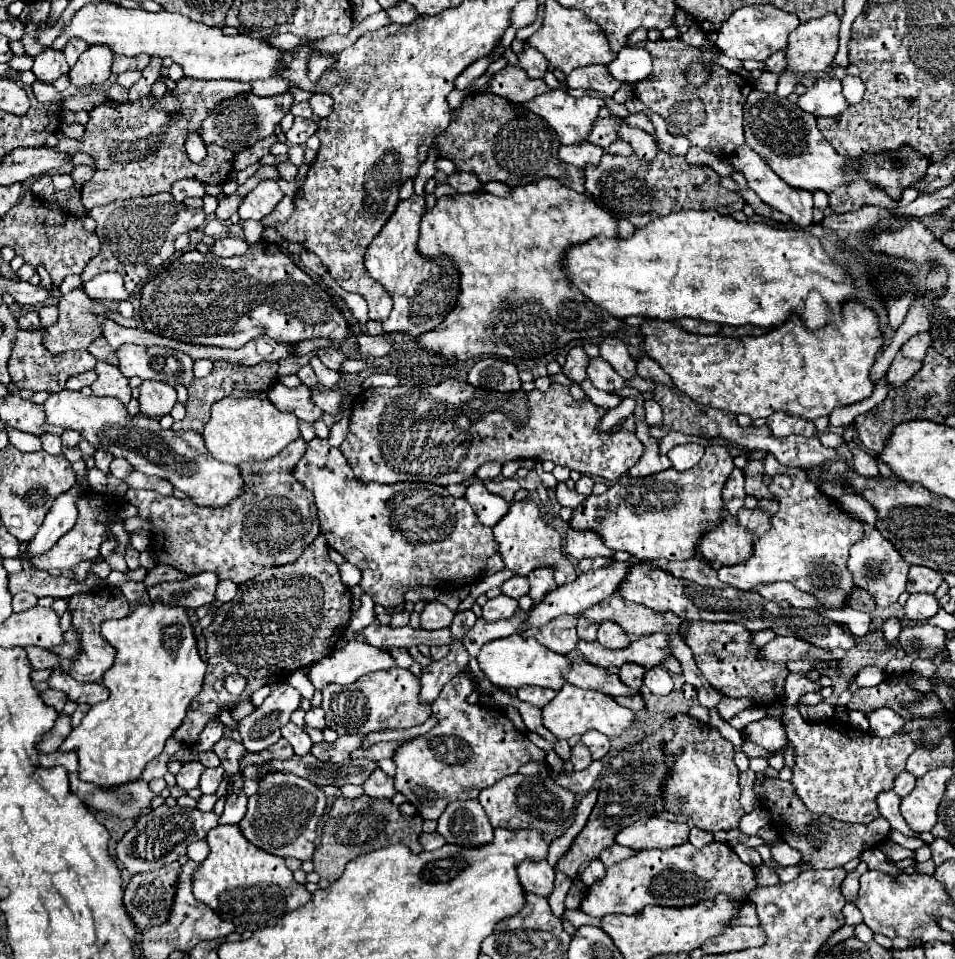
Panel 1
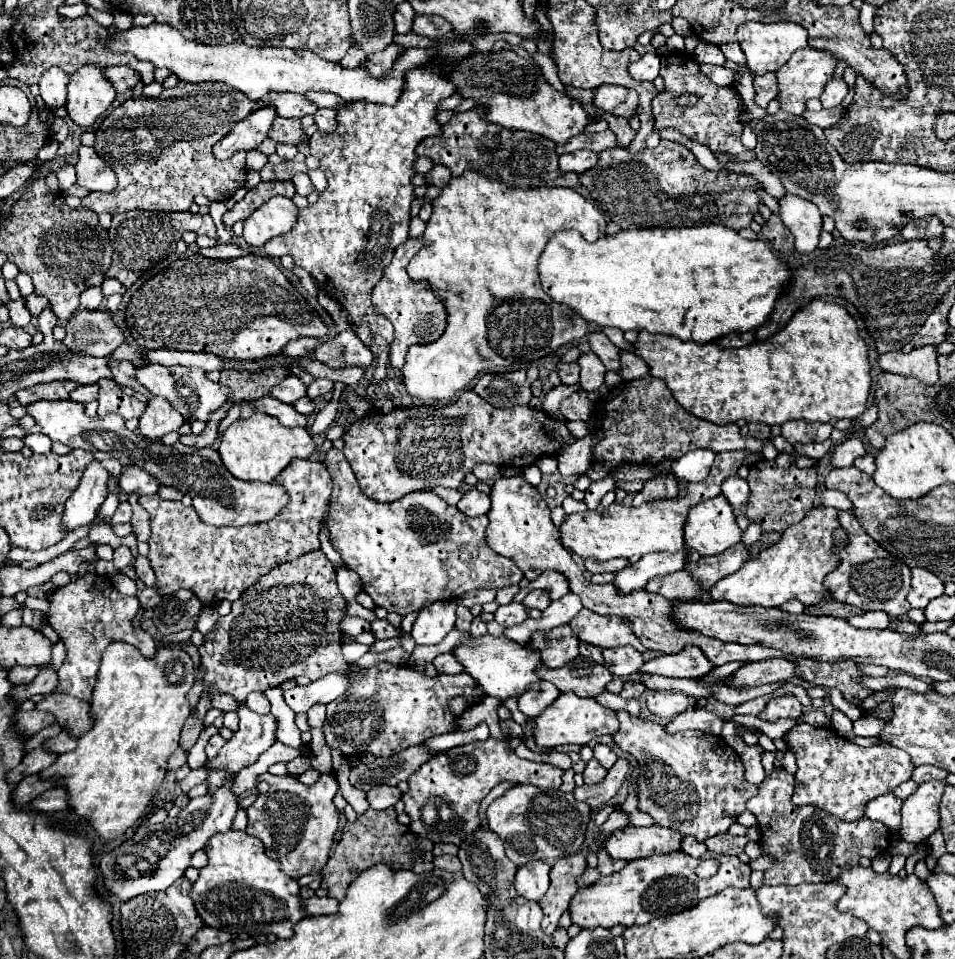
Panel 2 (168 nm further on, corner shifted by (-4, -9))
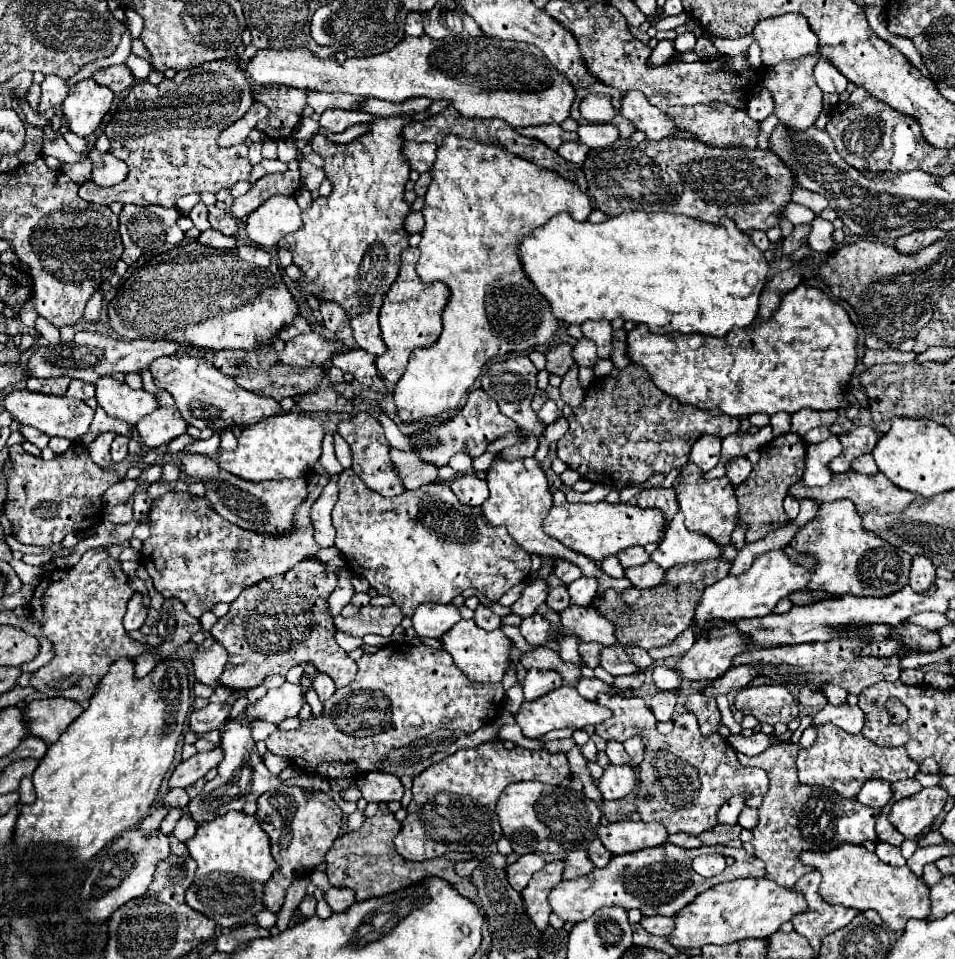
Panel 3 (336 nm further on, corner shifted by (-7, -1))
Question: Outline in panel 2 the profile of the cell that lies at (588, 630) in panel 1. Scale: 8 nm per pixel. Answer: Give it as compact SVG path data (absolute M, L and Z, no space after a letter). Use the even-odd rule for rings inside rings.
M580 641L580 655L596 661L596 663L602 663L604 657L602 657L602 649L598 649L598 645L588 645L584 641Z

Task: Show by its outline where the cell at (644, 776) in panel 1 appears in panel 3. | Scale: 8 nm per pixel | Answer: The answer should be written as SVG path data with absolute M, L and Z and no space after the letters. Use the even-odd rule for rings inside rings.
M553 861L549 865L545 865L539 873L535 873L529 881L529 885L521 891L523 897L523 905L525 905L525 913L527 917L535 923L535 927L539 931L547 929L547 921L549 921L549 903L547 903L547 895L549 891L561 881L561 873L563 873L563 861Z

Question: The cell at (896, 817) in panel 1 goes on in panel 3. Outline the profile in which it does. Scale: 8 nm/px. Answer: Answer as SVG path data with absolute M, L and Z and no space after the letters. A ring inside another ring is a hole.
M869 779L865 781L865 785L859 789L857 793L857 801L861 801L867 807L885 807L891 799L891 785L887 781L881 779Z

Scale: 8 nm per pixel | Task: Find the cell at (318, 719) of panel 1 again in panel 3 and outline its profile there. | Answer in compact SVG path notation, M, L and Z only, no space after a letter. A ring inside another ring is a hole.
M317 671L315 679L313 679L313 689L317 691L317 695L319 695L321 701L327 701L327 699L335 693L335 683L333 683L333 679L329 679L325 673Z

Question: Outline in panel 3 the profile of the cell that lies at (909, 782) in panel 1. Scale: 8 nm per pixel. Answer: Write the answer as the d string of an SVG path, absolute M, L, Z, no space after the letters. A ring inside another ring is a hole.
M903 779L903 781L895 781L891 785L891 789L893 789L893 797L891 797L889 805L897 803L897 801L901 801L905 797L911 797L911 795L919 793L923 787L921 787L921 783L917 779Z

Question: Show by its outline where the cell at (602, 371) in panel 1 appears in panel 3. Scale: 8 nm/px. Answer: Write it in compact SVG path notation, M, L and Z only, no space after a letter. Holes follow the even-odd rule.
M581 337L581 339L577 341L577 345L573 347L573 359L575 359L575 363L577 363L579 367L581 367L581 365L593 367L595 361L597 361L597 351L595 351L593 341L589 341L587 337Z

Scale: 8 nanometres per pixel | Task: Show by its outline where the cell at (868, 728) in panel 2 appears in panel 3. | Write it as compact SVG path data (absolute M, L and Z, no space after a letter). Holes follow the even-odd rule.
M825 705L815 717L813 717L813 725L825 725L825 723L833 723L839 729L847 731L847 733L861 733L861 725L863 725L863 715L859 707L849 707L849 705Z

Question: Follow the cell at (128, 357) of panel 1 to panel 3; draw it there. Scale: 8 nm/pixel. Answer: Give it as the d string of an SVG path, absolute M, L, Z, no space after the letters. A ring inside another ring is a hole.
M161 357L149 365L149 371L153 373L155 385L173 395L183 419L197 429L213 429L219 433L233 425L245 427L259 423L261 419L281 411L277 401L269 401L267 397L257 397L257 393L241 389L235 379L221 375L219 369L209 365L209 361L205 361L203 357Z

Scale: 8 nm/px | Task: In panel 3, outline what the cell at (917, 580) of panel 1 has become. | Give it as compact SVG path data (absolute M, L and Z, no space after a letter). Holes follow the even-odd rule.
M915 555L911 563L909 585L917 589L917 593L933 593L933 577L935 577L933 563L923 555Z

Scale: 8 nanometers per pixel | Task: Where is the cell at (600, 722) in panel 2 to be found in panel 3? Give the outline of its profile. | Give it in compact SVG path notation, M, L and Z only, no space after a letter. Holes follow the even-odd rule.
M563 685L561 689L555 689L547 693L545 697L539 697L535 701L523 701L521 709L515 715L517 725L521 727L523 735L529 739L539 739L545 733L553 729L563 729L563 727L583 727L583 725L597 725L601 721L609 719L609 709L597 705L597 701L587 701L583 699L573 687Z

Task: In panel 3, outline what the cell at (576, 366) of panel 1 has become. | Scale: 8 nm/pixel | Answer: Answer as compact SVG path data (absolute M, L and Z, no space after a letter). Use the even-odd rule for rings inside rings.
M557 345L547 353L547 371L555 373L555 375L565 375L569 371L569 367L573 365L573 357L571 357L571 345Z

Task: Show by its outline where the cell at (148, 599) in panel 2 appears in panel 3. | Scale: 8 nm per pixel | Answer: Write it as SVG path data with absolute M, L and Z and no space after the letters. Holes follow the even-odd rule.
M135 593L135 597L127 605L127 613L123 617L123 627L127 631L141 629L145 625L145 617L147 617L147 609L143 607L143 599L139 593Z

